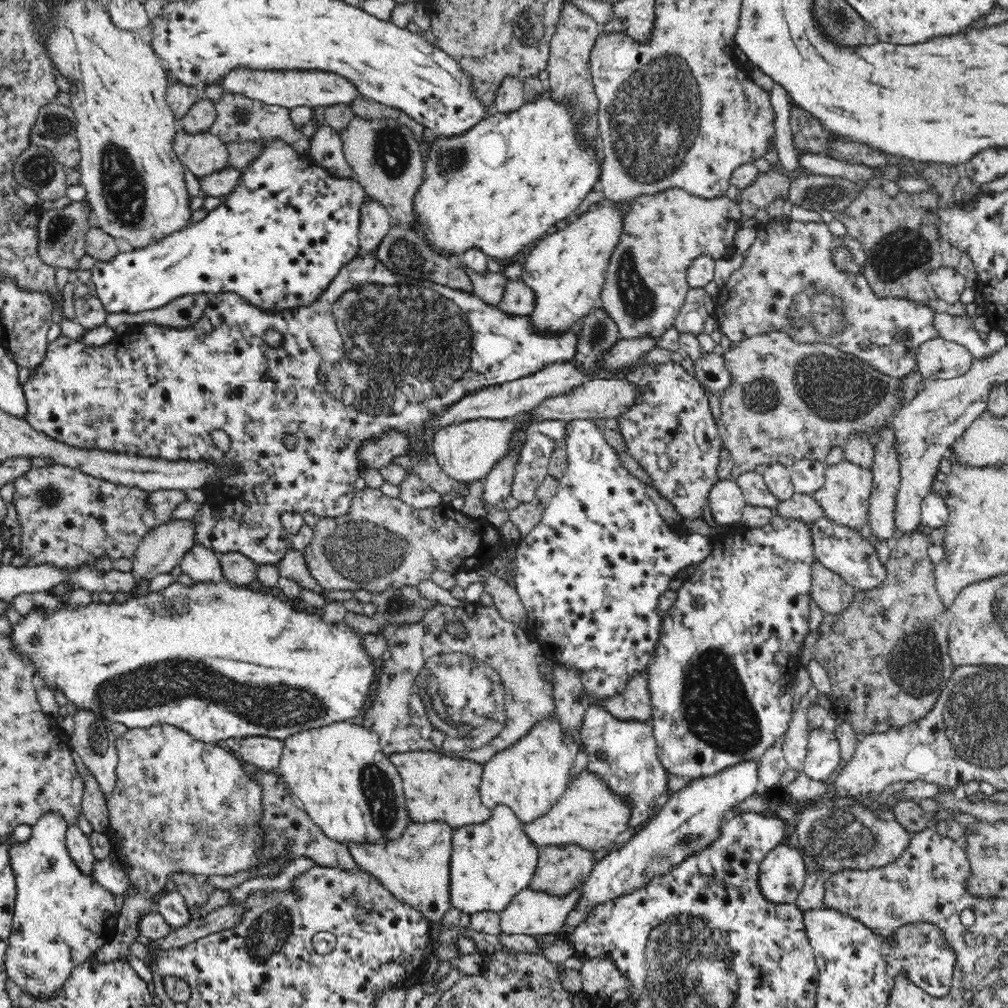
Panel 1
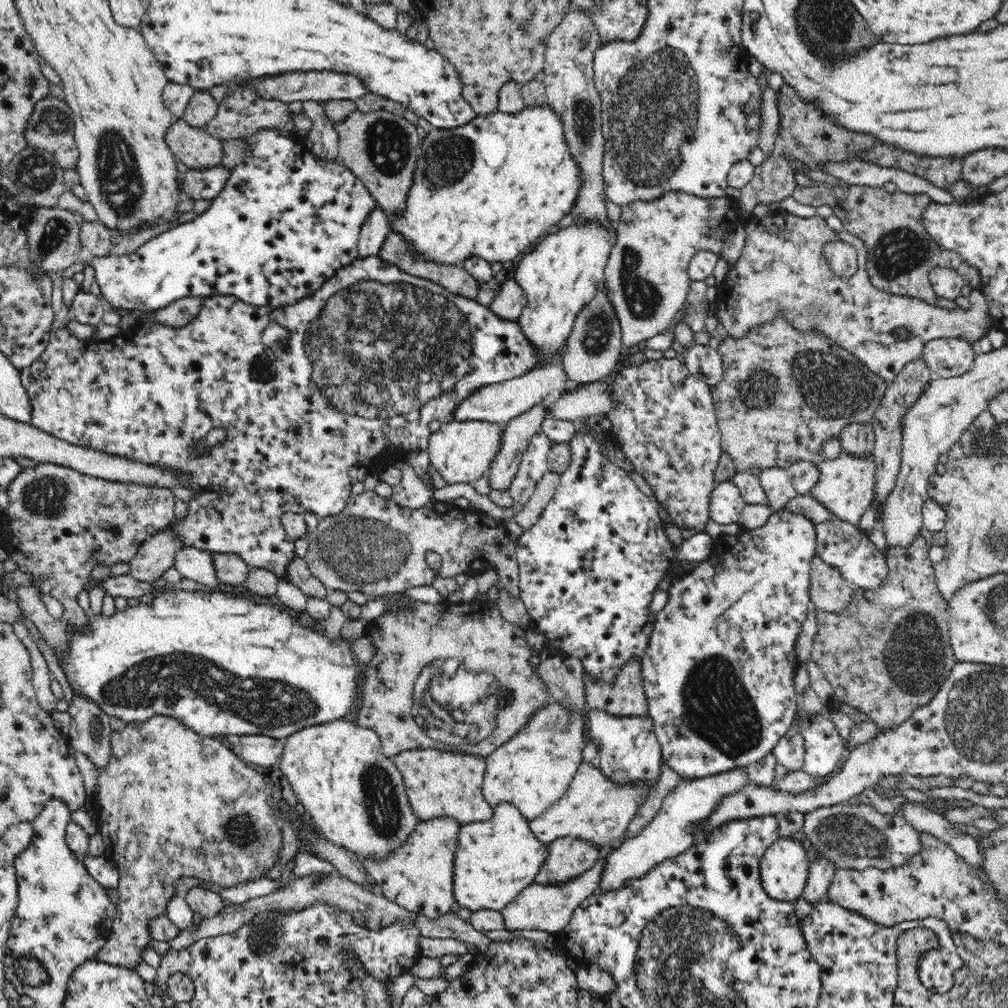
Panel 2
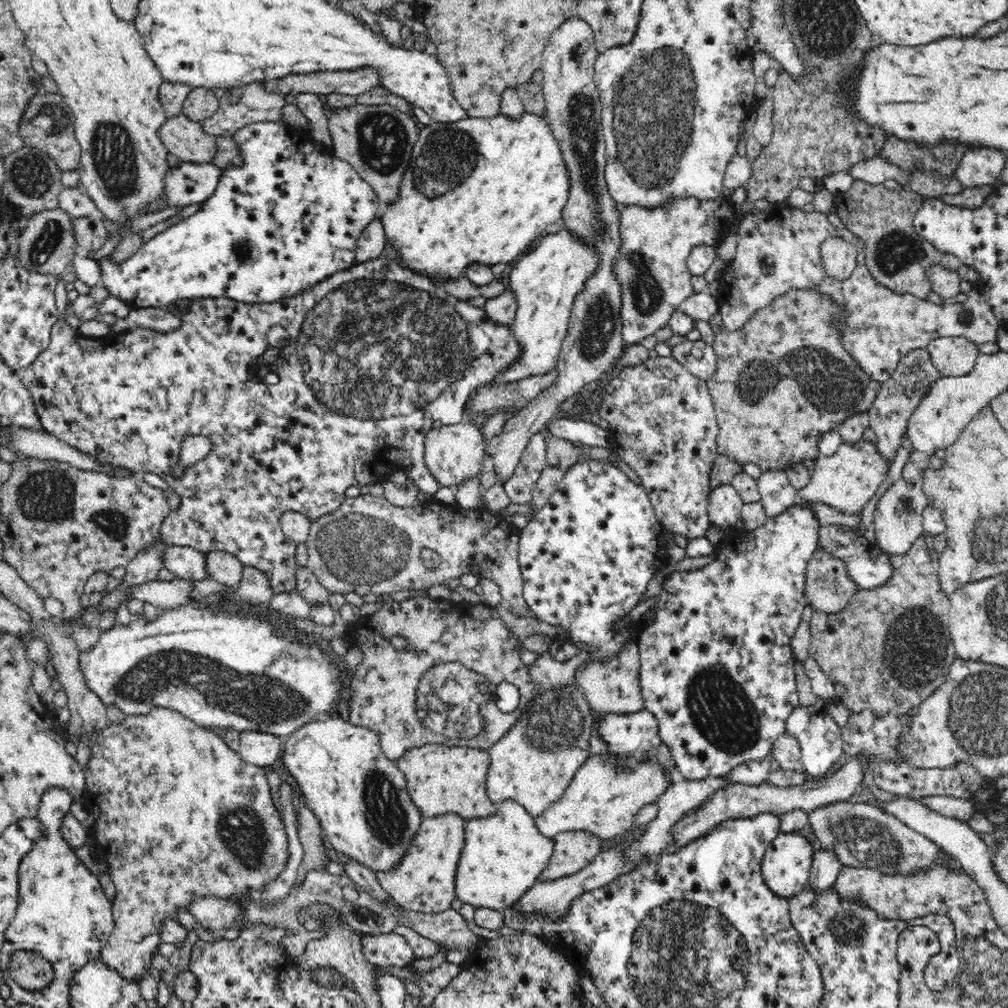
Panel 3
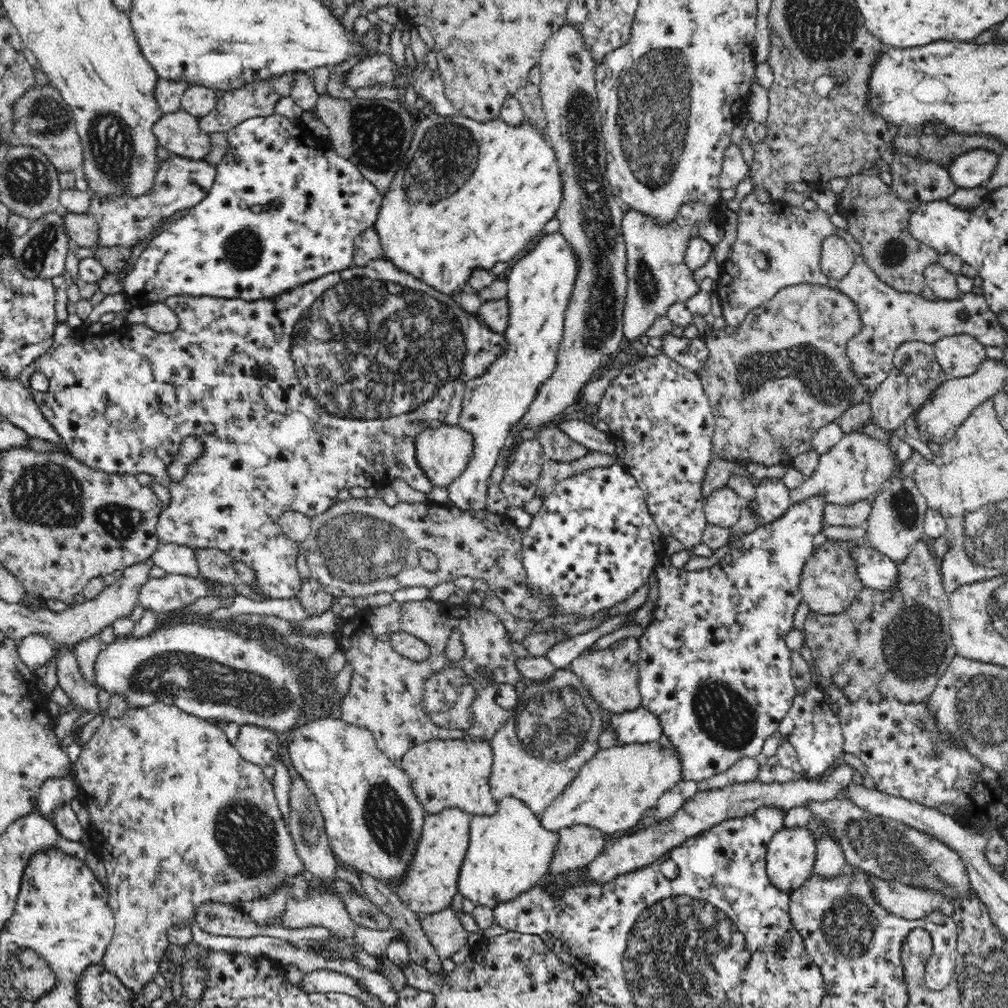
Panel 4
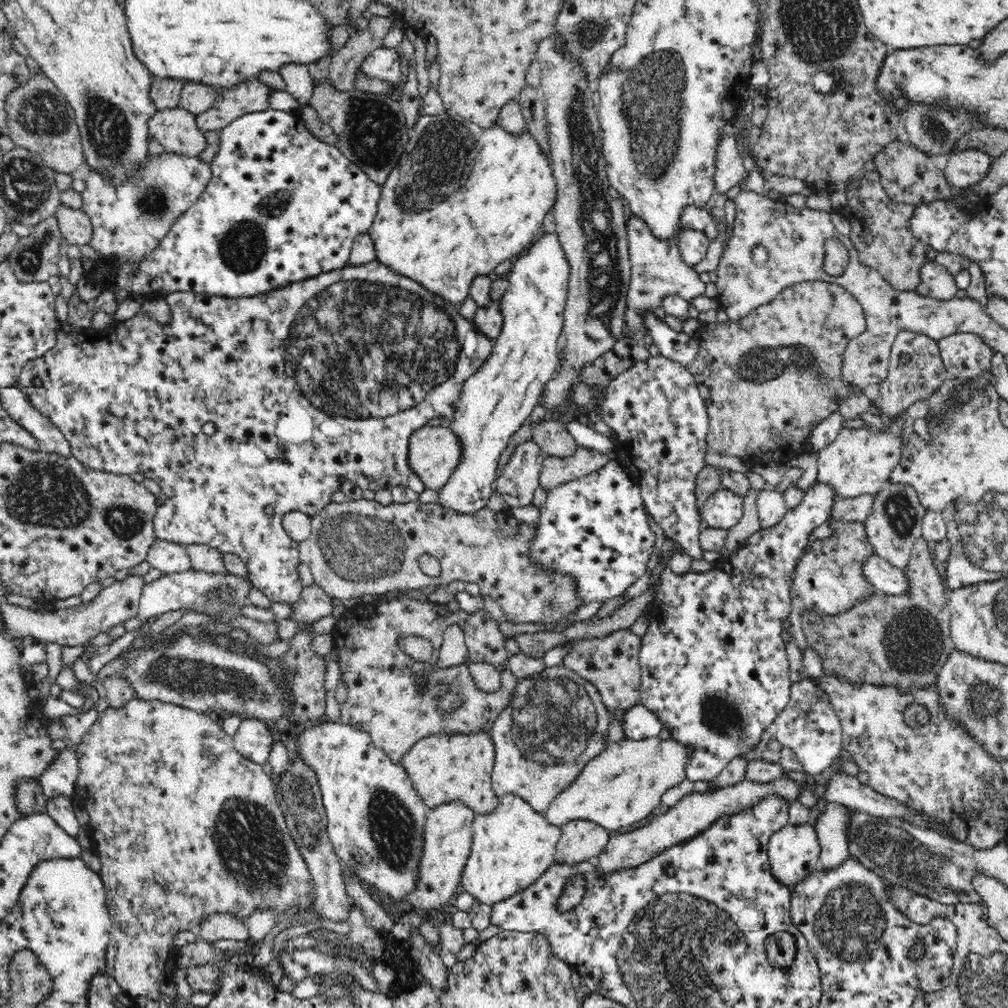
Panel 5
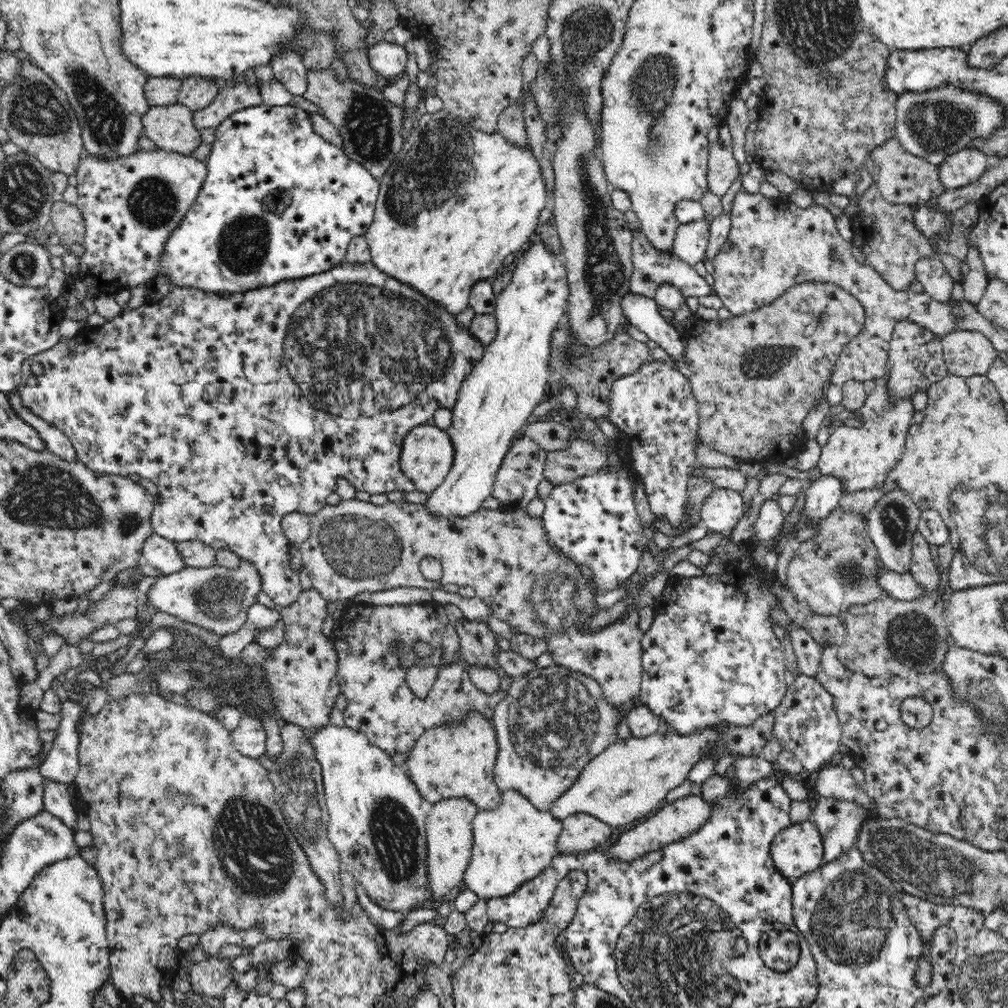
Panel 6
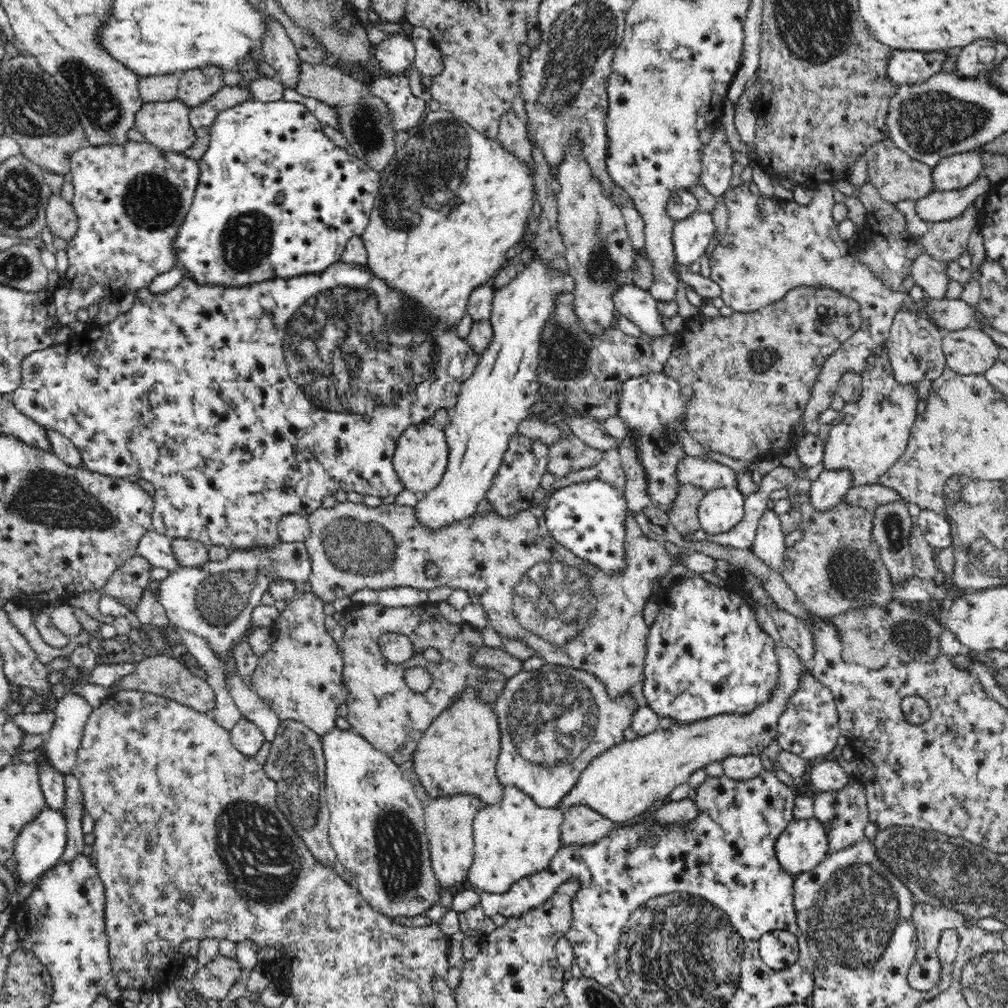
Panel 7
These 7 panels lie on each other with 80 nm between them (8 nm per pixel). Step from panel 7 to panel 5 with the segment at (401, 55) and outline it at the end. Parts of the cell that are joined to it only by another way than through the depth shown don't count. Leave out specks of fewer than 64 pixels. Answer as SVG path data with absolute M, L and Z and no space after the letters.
M382 47L371 52L370 56L365 57L364 62L360 64L358 76L360 74L390 84L396 83L402 76L396 48Z

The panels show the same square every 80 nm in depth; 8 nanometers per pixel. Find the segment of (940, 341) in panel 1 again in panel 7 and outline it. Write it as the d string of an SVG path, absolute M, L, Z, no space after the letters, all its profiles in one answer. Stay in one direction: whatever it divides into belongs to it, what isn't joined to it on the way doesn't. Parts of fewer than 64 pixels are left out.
M980 328L943 331L947 367L962 375L982 375L998 361L999 346Z

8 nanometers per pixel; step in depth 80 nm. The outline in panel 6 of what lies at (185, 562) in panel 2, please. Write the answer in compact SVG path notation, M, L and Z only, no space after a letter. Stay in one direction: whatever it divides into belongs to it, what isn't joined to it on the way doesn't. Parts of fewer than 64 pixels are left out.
M154 532L146 539L143 562L158 569L164 575L178 572L187 567L182 559L182 554L178 553L177 543Z

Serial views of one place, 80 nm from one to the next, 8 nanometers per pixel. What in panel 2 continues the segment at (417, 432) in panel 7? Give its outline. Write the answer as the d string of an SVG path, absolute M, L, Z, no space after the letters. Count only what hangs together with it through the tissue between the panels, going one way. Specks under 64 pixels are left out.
M468 420L462 422L442 423L440 430L430 434L427 448L430 461L440 472L448 485L454 483L474 484L491 468L496 456L502 450L502 438L506 424L489 421Z

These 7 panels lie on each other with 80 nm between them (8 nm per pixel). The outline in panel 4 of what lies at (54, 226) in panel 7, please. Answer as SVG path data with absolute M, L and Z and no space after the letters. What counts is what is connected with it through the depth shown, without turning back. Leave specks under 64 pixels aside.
M63 213L66 230L72 243L78 247L99 247L99 226L96 218L88 214Z

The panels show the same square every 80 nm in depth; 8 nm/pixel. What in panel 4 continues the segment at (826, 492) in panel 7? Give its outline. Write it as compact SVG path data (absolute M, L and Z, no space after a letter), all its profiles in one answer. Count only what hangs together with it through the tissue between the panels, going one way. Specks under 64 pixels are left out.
M808 498L800 503L793 503L788 510L772 522L760 524L750 533L746 533L742 539L730 544L730 550L725 558L712 569L696 570L694 572L682 571L670 564L667 556L663 556L654 568L656 572L659 596L654 612L655 618L652 623L642 630L639 636L639 691L642 698L642 707L653 712L660 721L662 734L671 741L678 759L680 759L680 770L686 780L700 781L712 778L725 770L728 770L743 758L756 758L762 753L764 742L778 734L778 729L786 713L792 708L797 688L793 681L791 650L786 645L785 638L794 629L794 614L798 606L803 602L801 589L799 588L801 578L807 560L813 554L823 530L822 512L824 510L822 498Z

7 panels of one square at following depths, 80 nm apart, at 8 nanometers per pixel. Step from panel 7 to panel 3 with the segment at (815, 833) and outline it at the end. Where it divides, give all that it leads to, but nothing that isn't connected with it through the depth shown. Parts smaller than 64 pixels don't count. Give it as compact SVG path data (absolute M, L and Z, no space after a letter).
M799 832L780 833L766 849L761 864L764 883L779 898L790 899L803 892L809 882L809 874L813 862L812 846Z

